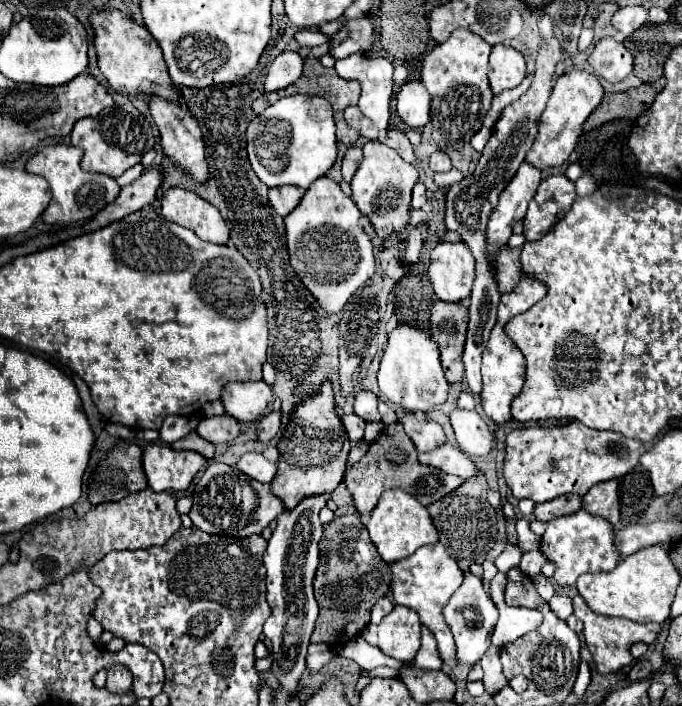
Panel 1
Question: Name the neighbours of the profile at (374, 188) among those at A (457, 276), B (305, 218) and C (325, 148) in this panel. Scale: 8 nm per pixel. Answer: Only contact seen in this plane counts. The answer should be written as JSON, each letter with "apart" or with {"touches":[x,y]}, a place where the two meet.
{"A":"apart","B":{"touches":[356,205]},"C":"apart"}

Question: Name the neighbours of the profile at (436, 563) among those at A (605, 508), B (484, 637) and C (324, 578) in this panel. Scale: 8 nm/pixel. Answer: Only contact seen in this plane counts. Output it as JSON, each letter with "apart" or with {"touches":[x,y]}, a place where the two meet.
{"A":"apart","B":{"touches":[446,621]},"C":{"touches":[391,576]}}

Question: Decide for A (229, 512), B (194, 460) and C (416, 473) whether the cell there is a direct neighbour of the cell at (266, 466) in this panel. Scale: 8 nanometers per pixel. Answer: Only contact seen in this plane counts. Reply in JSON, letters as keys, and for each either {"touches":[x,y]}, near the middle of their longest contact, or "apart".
{"A":{"touches":[250,476]},"B":"apart","C":"apart"}

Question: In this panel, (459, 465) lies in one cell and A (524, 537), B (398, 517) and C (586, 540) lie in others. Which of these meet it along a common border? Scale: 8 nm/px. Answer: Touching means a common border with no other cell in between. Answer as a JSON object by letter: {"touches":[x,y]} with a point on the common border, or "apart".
{"A":"apart","B":"apart","C":"apart"}

